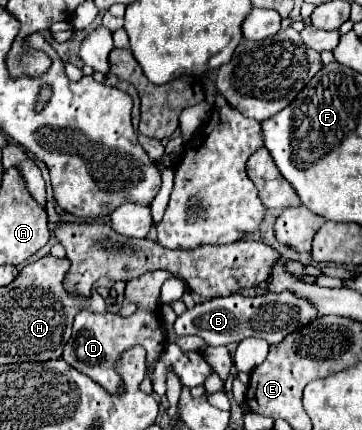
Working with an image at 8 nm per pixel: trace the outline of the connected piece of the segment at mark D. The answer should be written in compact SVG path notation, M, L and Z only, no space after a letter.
M159 270L159 272L147 272L139 278L129 280L127 288L125 288L125 298L137 302L139 310L135 314L127 316L127 318L121 318L119 314L113 314L113 312L97 314L97 312L81 310L75 316L73 334L71 334L69 342L65 344L65 350L63 350L61 358L69 366L73 366L75 370L87 374L91 380L101 384L111 394L117 394L117 388L123 384L123 380L119 378L119 374L115 370L117 356L123 350L127 350L135 344L141 344L147 352L147 360L155 360L159 356L159 352L163 350L165 342L167 342L165 334L161 334L161 330L159 330L159 304L157 304L159 290L161 290L161 286L167 278L171 278L171 274Z

